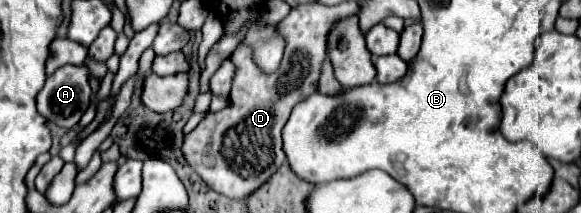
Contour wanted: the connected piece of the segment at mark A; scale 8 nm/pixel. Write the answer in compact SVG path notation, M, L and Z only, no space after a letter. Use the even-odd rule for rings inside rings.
M66 64L46 78L44 88L36 96L36 108L46 120L72 128L90 106L90 94L88 66Z

